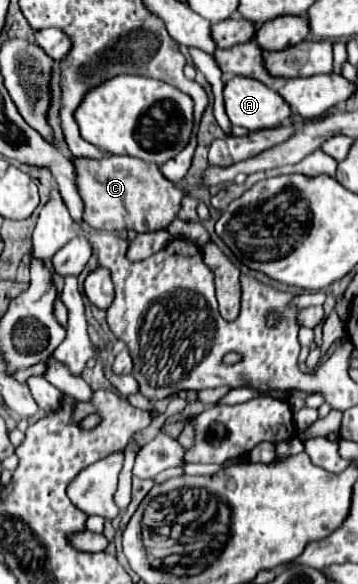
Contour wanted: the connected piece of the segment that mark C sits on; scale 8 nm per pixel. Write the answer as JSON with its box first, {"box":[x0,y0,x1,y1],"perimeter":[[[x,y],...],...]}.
{"box":[73,156,189,232],"perimeter":[[[109,156],[101,160],[79,158],[73,162],[77,166],[79,194],[85,202],[83,218],[91,228],[103,232],[165,230],[179,214],[183,198],[189,196],[187,190],[181,190],[171,180],[167,180],[157,166],[151,166],[139,158]]]}

